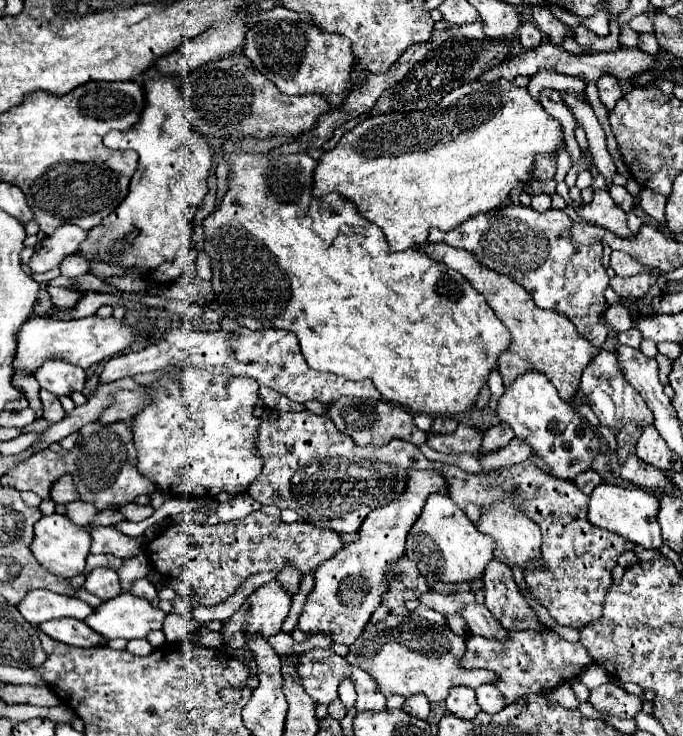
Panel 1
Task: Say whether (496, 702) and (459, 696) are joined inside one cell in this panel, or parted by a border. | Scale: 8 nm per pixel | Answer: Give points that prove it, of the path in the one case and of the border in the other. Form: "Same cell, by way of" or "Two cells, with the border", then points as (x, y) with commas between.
Two cells, with the border (475, 690), (477, 702), (478, 705), (480, 705), (481, 707), (481, 711)

